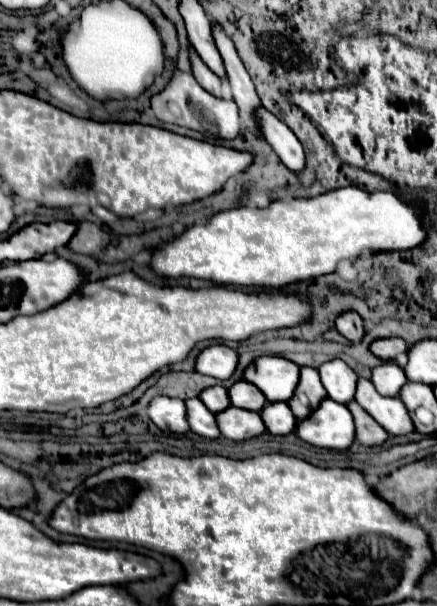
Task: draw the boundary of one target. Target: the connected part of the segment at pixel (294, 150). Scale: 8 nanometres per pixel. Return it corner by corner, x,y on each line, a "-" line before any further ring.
264,108
258,110
258,122
260,122
262,136
280,156
284,166
290,172
300,174
306,168
306,154
300,140
294,136
294,132
282,120
278,120
274,114
270,114

